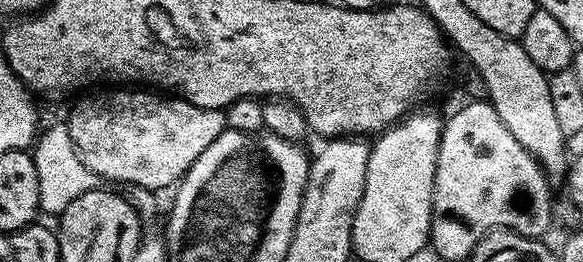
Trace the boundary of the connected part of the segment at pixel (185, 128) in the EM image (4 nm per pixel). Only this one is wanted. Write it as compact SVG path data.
M133 86L114 88L117 88L114 92L101 92L98 96L82 95L82 100L70 110L67 117L71 142L79 158L102 181L115 180L119 184L150 190L172 189L195 162L195 158L199 158L199 154L203 154L203 150L207 150L215 138L227 131L225 113L220 108L200 108L190 100L158 94L153 90L138 90Z

